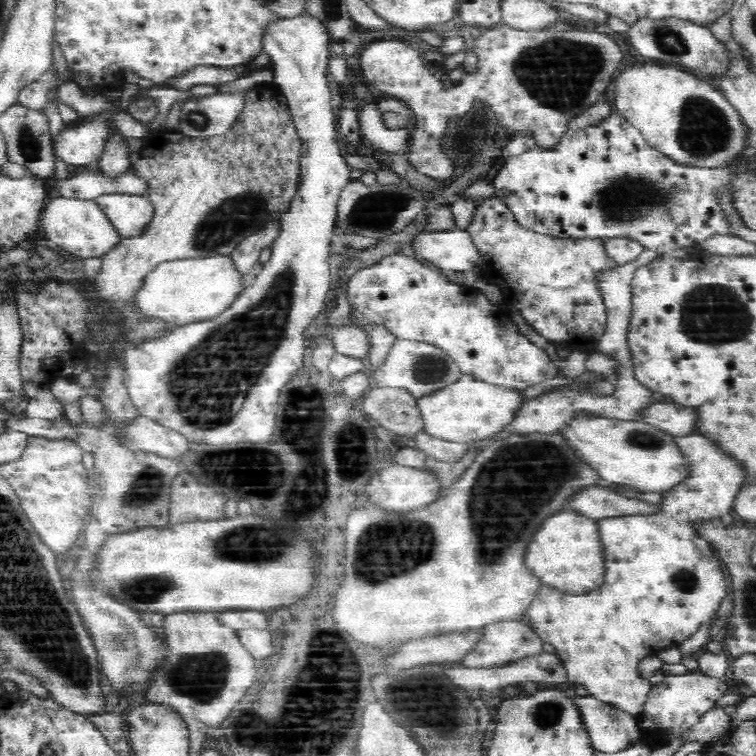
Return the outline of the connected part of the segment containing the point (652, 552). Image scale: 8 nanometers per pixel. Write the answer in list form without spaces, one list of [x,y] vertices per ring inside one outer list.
[[[700,432],[690,434],[690,436],[677,437],[676,442],[682,447],[682,451],[690,457],[692,461],[692,478],[686,480],[686,484],[678,486],[674,492],[666,492],[664,499],[658,507],[662,507],[662,516],[632,516],[632,518],[612,518],[612,520],[600,520],[602,531],[602,541],[606,545],[606,578],[604,584],[598,589],[588,591],[586,593],[572,594],[562,589],[542,585],[536,594],[536,598],[532,600],[526,614],[528,614],[529,625],[534,629],[534,632],[546,643],[552,644],[555,648],[555,653],[562,659],[565,671],[567,672],[566,680],[573,682],[575,685],[582,684],[585,686],[592,697],[599,698],[600,700],[610,703],[622,710],[630,712],[630,714],[638,715],[643,711],[643,708],[648,700],[652,686],[648,681],[639,676],[638,665],[642,662],[643,658],[647,656],[654,656],[659,650],[668,647],[682,646],[682,642],[686,642],[687,638],[694,636],[706,622],[714,620],[722,598],[726,596],[726,581],[724,581],[724,574],[722,573],[722,566],[714,557],[714,551],[711,546],[698,538],[694,531],[692,531],[692,522],[694,520],[712,520],[719,518],[723,514],[730,514],[735,506],[736,496],[740,490],[744,490],[744,486],[749,482],[748,476],[750,471],[746,467],[746,463],[742,459],[738,459],[736,455],[728,453],[718,439],[710,438]]]

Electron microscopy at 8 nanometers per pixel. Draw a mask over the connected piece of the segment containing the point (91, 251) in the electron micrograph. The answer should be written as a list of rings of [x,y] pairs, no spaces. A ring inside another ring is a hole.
[[[61,196],[47,201],[40,219],[50,241],[83,260],[88,258],[102,259],[123,242],[120,231],[93,200],[78,200]]]

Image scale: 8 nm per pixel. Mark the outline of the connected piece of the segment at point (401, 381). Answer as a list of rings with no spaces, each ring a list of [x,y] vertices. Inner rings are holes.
[[[406,340],[395,341],[385,364],[380,369],[369,369],[368,365],[367,371],[374,376],[379,387],[408,390],[416,398],[426,396],[457,382],[463,373],[443,350],[425,342],[407,342]]]

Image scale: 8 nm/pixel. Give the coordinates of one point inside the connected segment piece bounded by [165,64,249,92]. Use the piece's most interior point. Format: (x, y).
(216, 77)

